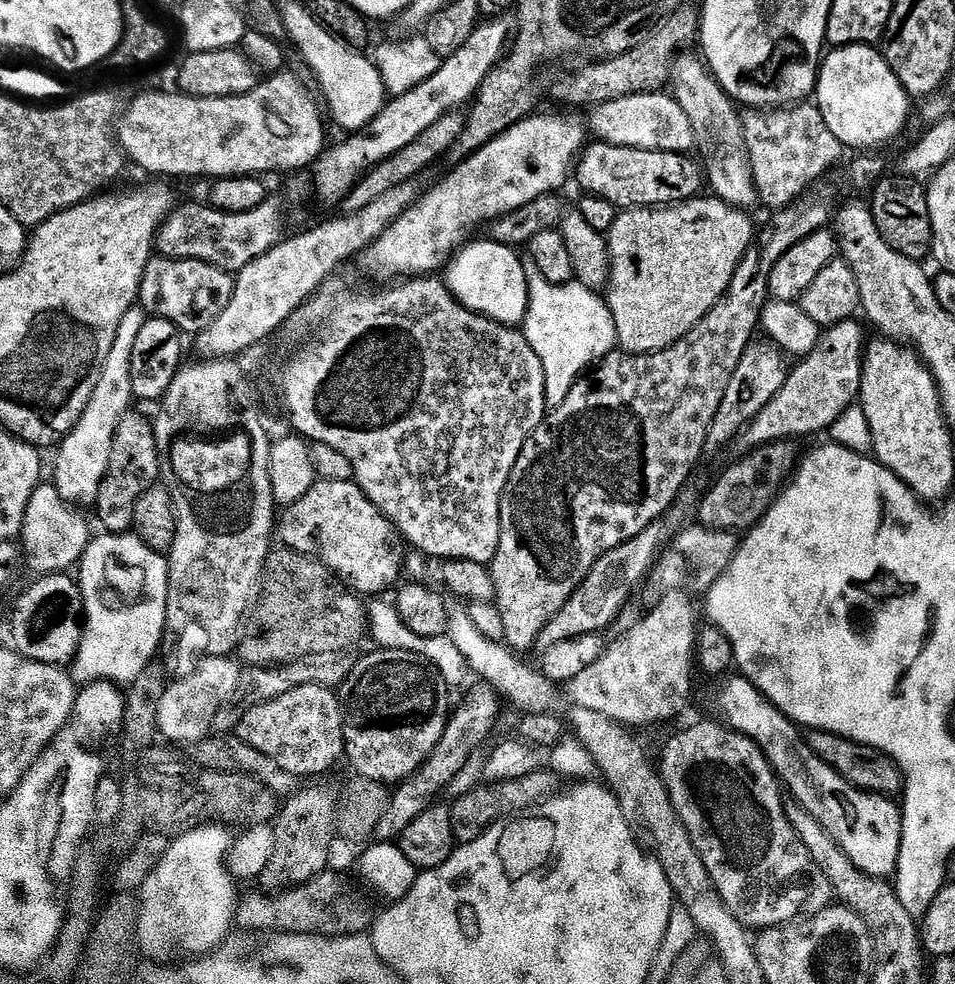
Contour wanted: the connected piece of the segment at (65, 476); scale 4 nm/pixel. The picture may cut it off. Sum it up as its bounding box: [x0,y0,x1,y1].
[54,398,129,505]

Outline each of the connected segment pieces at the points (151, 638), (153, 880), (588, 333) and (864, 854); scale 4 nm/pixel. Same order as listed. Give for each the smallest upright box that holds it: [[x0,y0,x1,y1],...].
[[70,534,168,686],[136,824,238,966],[522,256,617,410],[716,674,901,877]]

